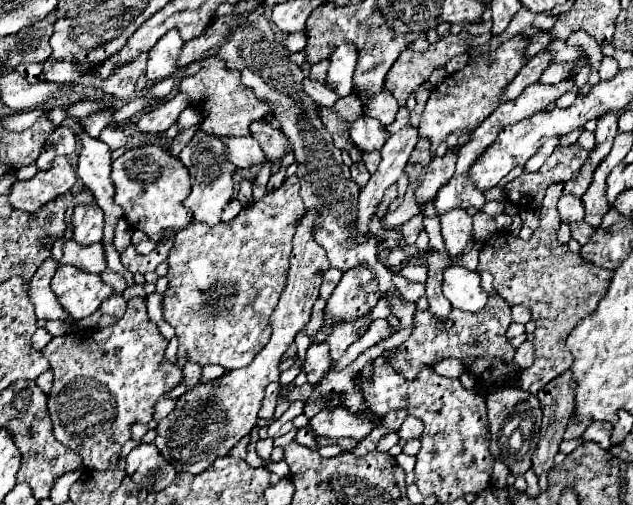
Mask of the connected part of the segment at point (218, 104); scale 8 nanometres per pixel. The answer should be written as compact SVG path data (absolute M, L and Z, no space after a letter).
M210 55L206 59L202 59L200 63L202 63L202 67L196 75L182 77L182 81L178 85L178 93L186 93L192 109L196 109L202 115L200 127L204 131L212 131L212 133L224 135L224 137L250 135L250 125L256 121L264 121L264 123L270 123L272 127L280 129L280 121L276 119L276 115L272 115L272 103L256 97L250 87L242 85L238 71L230 69L224 63L224 59Z

